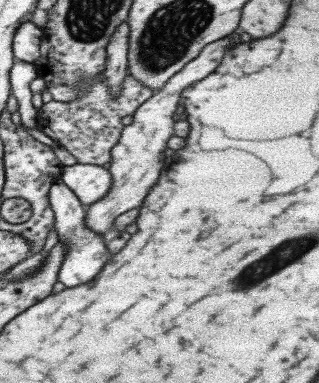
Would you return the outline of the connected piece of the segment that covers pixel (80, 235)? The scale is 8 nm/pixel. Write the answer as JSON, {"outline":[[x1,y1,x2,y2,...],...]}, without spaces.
{"outline":[[59,177,48,189,48,200,54,217,53,228,58,241,64,243,64,254,57,270,57,281,63,283,66,288,87,283,101,271,101,267,109,259,109,252,103,243,103,238,84,224,85,212,81,207,82,203]]}

